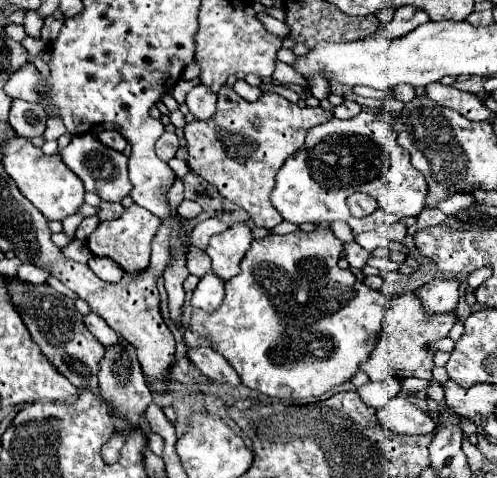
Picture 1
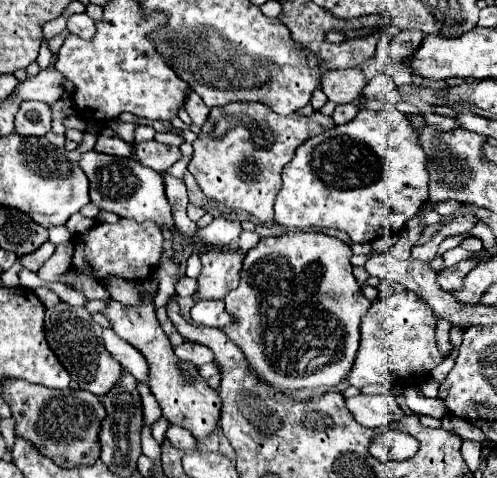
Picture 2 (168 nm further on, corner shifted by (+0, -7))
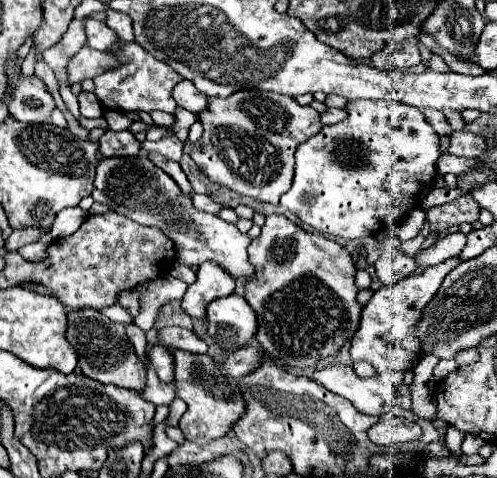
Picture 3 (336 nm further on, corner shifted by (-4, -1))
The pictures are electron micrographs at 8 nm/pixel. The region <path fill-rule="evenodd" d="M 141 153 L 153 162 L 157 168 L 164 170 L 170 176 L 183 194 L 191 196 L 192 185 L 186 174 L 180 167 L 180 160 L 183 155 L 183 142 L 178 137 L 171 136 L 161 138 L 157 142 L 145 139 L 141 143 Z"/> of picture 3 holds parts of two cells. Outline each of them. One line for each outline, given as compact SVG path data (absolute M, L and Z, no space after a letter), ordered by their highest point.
M174 135L170 138L161 138L157 142L145 139L141 143L141 153L145 156L152 155L153 153L161 154L167 160L180 163L183 155L183 142L178 140L178 137Z
M157 153L147 155L146 157L149 158L151 162L157 166L157 168L164 170L164 172L166 172L166 174L168 174L168 176L170 176L174 182L176 182L176 184L178 184L178 187L180 190L182 190L183 194L191 196L193 193L192 185L180 167L179 162L167 160L167 158L164 158L164 156L161 156L161 154Z

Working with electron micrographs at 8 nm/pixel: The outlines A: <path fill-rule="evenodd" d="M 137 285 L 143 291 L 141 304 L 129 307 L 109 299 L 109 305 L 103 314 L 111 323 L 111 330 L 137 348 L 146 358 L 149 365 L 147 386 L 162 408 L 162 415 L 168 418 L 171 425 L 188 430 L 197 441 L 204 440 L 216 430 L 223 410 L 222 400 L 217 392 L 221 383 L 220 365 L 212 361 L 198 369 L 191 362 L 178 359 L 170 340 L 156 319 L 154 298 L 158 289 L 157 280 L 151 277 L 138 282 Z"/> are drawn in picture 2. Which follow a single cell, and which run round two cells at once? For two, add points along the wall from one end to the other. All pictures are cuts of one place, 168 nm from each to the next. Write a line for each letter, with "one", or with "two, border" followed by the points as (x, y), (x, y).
A: two, border (199, 369), (199, 374), (216, 391)

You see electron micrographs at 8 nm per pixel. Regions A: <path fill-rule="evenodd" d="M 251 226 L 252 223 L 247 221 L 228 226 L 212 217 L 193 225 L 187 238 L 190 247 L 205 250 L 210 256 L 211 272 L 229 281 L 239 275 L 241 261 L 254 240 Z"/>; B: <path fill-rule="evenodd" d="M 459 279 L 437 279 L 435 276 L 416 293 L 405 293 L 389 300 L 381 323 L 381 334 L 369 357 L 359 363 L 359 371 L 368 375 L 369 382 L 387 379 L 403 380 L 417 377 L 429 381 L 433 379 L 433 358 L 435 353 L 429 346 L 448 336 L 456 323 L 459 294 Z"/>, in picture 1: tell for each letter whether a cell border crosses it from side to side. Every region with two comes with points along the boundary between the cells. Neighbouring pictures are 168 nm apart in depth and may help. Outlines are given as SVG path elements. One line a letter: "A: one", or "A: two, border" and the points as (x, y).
A: two, border (229, 226), (222, 232), (215, 234), (208, 241), (205, 250)
B: two, border (415, 294), (420, 307), (426, 314), (454, 314)

